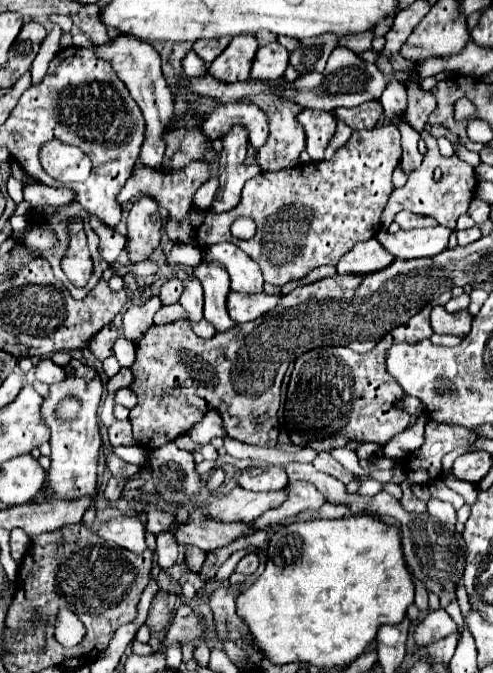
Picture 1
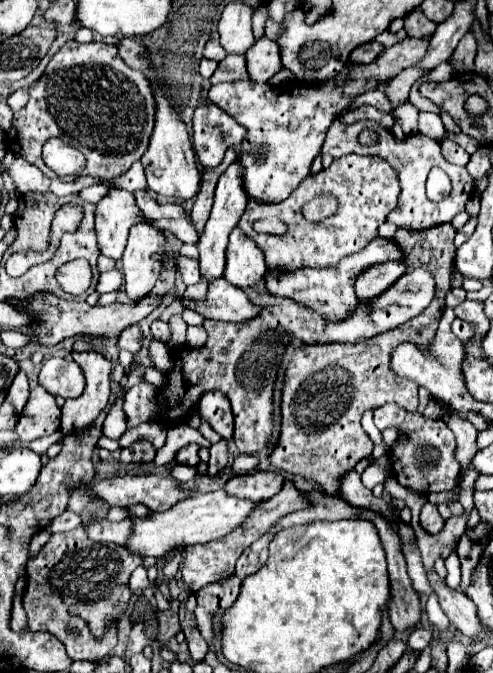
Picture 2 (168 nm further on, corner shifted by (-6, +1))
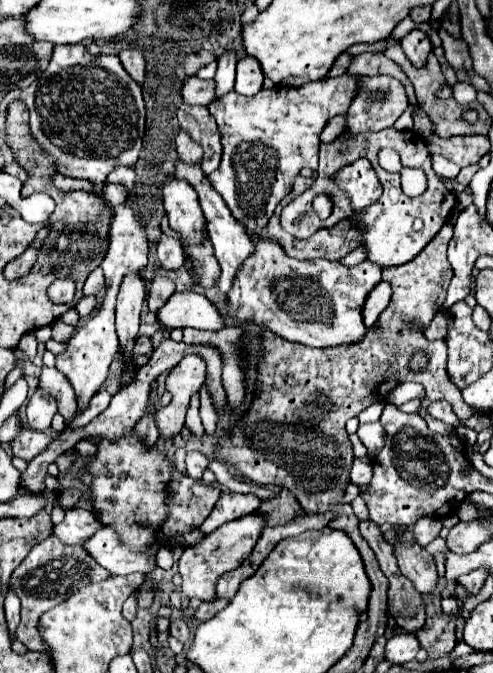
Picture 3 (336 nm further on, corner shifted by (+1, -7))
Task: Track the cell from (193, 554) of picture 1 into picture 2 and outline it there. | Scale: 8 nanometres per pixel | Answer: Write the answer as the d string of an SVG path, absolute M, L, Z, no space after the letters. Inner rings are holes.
M286 482L276 496L272 496L270 500L264 500L256 506L250 512L248 520L244 520L244 524L240 524L240 528L234 528L224 538L218 538L218 540L212 540L212 542L206 542L206 544L188 546L184 568L182 568L182 578L188 584L188 588L192 590L192 594L196 594L200 588L204 588L208 584L214 584L214 582L220 582L220 580L232 576L236 560L240 558L240 554L248 546L252 546L264 532L268 532L282 516L286 516L290 512L296 512L296 510L302 510L302 508L310 508L310 500L300 490L296 490L292 482Z

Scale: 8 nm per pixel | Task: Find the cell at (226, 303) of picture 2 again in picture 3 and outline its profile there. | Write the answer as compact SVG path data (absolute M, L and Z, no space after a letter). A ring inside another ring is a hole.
M175 292L167 304L157 312L159 322L165 328L199 328L199 330L221 330L225 328L221 312L215 304L197 292Z

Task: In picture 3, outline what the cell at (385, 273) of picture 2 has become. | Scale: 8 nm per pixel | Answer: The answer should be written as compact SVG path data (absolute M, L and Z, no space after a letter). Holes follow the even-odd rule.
M381 280L365 298L365 304L363 304L363 322L367 326L373 326L379 318L379 314L387 308L391 300L391 286L389 282Z

